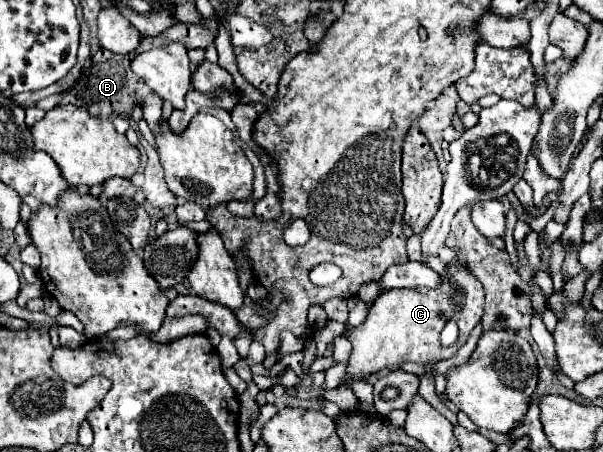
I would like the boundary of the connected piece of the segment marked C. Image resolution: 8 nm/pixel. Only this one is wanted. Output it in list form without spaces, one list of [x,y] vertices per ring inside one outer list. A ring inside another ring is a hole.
[[[448,263],[446,275],[442,277],[438,289],[412,287],[412,289],[390,289],[382,293],[374,301],[366,321],[354,329],[348,329],[352,355],[344,381],[354,383],[358,379],[366,379],[372,373],[380,373],[392,365],[400,365],[404,361],[430,365],[452,357],[466,343],[470,331],[480,323],[482,309],[484,309],[484,289],[480,281],[472,273],[466,273],[466,269],[458,269],[458,265],[454,263]],[[450,319],[458,323],[460,333],[454,345],[444,347],[440,343],[440,331]]]

